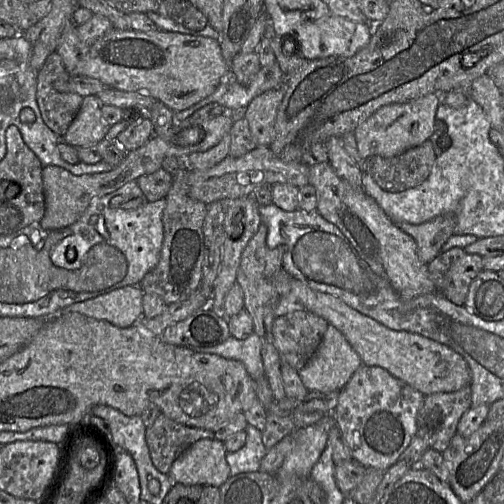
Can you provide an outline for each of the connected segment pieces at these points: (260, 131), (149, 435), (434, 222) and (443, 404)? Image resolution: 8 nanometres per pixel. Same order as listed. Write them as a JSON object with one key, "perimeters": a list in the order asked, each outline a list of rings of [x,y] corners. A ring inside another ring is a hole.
{"perimeters":[[[[284,83],[275,89],[257,95],[245,107],[247,120],[256,146],[269,147],[274,137],[277,110],[285,92]]],[[[163,413],[145,432],[151,460],[164,474],[169,473],[172,463],[190,445],[203,438],[215,439],[214,432],[177,423]]],[[[443,214],[421,224],[402,222],[396,225],[415,239],[418,256],[428,265],[441,253],[441,247],[454,234],[455,224],[454,214]]],[[[471,384],[455,392],[425,396],[417,416],[416,436],[442,453],[456,435],[461,417],[471,408],[471,398]]]]}

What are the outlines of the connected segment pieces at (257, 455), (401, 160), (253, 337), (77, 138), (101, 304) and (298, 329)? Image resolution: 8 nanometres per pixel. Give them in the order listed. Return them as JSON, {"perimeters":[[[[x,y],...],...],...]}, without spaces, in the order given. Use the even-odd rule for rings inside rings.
{"perimeters":[[[[248,424],[246,442],[239,450],[227,452],[226,461],[230,467],[230,476],[260,470],[262,458],[268,449],[262,441],[262,431]]],[[[427,139],[419,146],[412,147],[394,157],[370,156],[364,161],[363,174],[368,174],[384,190],[402,192],[420,185],[430,174],[437,156],[433,144]]],[[[254,332],[246,339],[236,339],[233,336],[223,343],[212,347],[192,348],[198,352],[216,354],[223,358],[240,361],[253,380],[265,378],[261,355],[261,340]]],[[[88,95],[83,97],[78,113],[61,139],[76,148],[92,146],[106,137],[109,127],[102,118],[98,97]]],[[[125,286],[95,298],[75,303],[61,313],[77,312],[97,320],[105,320],[119,328],[135,325],[142,318],[144,292],[136,286]]],[[[305,309],[277,317],[272,332],[281,362],[300,371],[317,351],[328,325],[324,318]]]]}

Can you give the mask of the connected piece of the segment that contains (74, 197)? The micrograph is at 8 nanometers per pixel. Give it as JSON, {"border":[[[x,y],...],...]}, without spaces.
{"border":[[[191,126],[181,130],[171,141],[169,141],[170,132],[171,128],[164,136],[151,137],[141,147],[128,151],[120,164],[114,166],[108,172],[76,176],[58,166],[49,165],[44,167],[42,170],[42,179],[46,209],[40,221],[41,227],[47,231],[66,228],[79,219],[94,198],[112,193],[126,183],[136,181],[142,175],[156,172],[162,168],[162,162],[166,157],[173,156],[186,159],[191,153],[207,151],[217,144],[212,138],[207,138],[205,141],[198,143],[204,136],[204,131],[199,126]]]}

